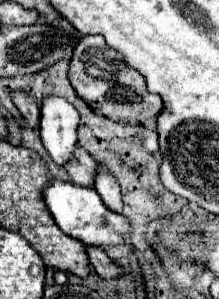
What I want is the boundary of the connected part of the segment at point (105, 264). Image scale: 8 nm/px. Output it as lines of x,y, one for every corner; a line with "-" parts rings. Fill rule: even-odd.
85,245
85,251
87,251
87,257
93,265
93,269
105,277
105,279
111,279
111,277
117,277
121,271
115,267
115,263
105,255
105,251
101,247
89,247

